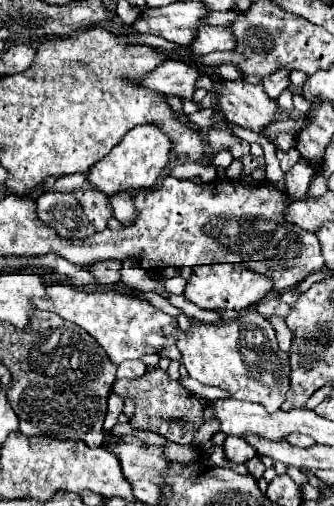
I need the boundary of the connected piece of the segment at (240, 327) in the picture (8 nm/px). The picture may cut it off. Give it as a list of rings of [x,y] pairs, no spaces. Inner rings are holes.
[[[240,312],[238,318],[216,324],[196,322],[188,332],[180,330],[176,346],[190,378],[218,386],[236,400],[258,400],[268,412],[276,412],[284,402],[290,364],[286,352],[278,348],[272,324],[258,312]]]

